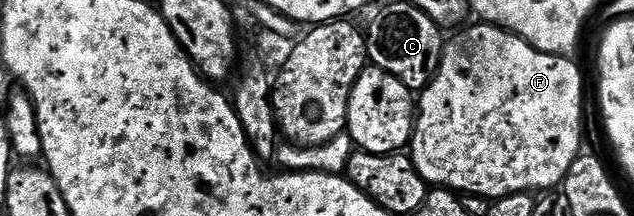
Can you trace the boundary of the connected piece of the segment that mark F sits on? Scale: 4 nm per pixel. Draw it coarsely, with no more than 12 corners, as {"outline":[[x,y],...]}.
{"outline":[[468,24],[418,94],[428,186],[551,191],[583,145],[570,56]]}

